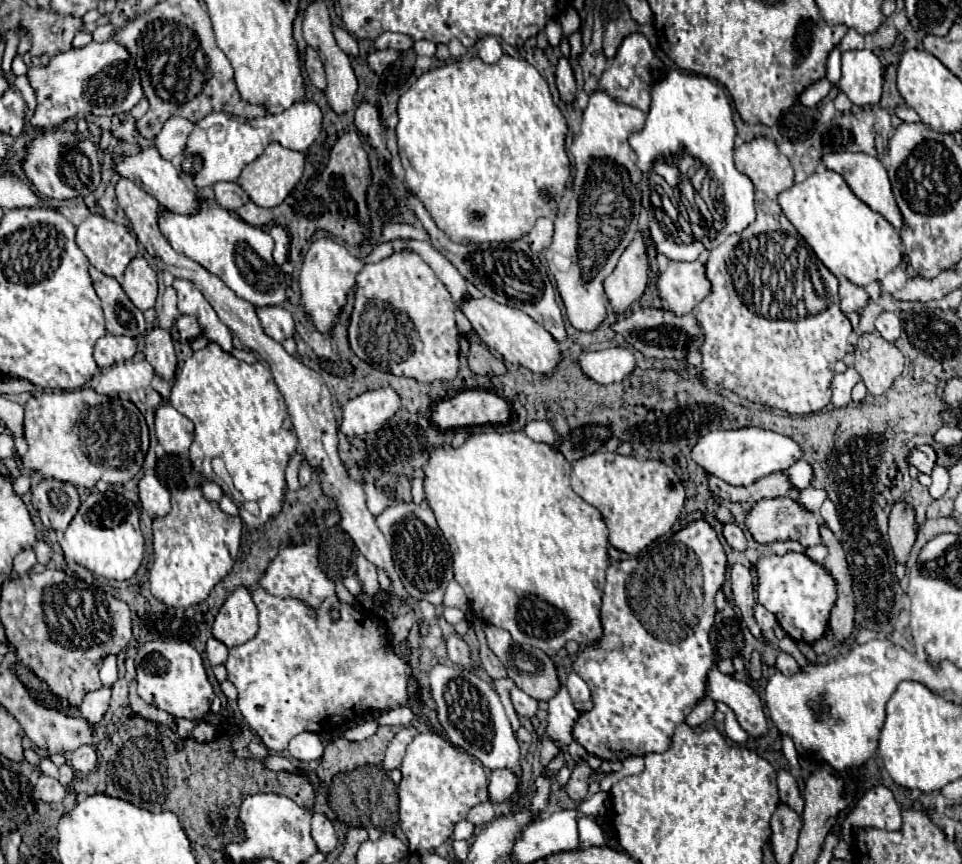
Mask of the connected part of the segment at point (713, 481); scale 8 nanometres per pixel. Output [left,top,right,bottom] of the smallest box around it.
[708,473,792,503]

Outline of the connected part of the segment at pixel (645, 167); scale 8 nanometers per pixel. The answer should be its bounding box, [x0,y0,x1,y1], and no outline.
[628,69,756,261]

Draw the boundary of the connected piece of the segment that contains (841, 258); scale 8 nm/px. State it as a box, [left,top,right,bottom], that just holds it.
[778,169,902,287]

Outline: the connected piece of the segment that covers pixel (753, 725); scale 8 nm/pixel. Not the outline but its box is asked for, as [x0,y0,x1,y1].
[706,665,768,737]

